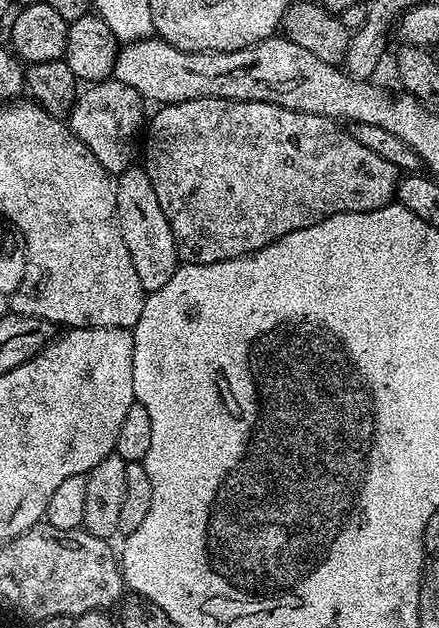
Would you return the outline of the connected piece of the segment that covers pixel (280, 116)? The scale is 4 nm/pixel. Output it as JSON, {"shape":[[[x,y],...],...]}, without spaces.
{"shape":[[[206,97],[205,99],[193,99],[192,101],[182,101],[176,105],[164,105],[154,110],[156,113],[150,114],[149,120],[145,125],[145,141],[147,137],[147,146],[141,149],[141,165],[147,170],[149,179],[153,183],[153,191],[157,191],[157,203],[161,203],[161,211],[165,211],[165,219],[169,219],[169,227],[173,231],[173,239],[177,243],[177,251],[180,258],[184,262],[192,265],[204,265],[205,263],[217,263],[218,261],[228,261],[234,257],[245,257],[263,249],[269,243],[273,243],[277,239],[281,239],[285,235],[289,235],[293,231],[301,231],[305,227],[313,227],[313,223],[321,223],[321,219],[329,219],[338,213],[360,213],[361,211],[373,211],[380,209],[395,201],[395,186],[397,184],[397,170],[393,167],[393,163],[389,163],[385,159],[381,159],[381,155],[376,155],[374,151],[369,151],[369,147],[361,147],[361,143],[357,143],[357,139],[353,139],[353,135],[346,128],[343,129],[338,120],[330,117],[322,117],[321,115],[313,115],[312,113],[303,113],[300,109],[286,109],[280,105],[273,103],[265,103],[264,101],[226,101],[220,97]]]}

